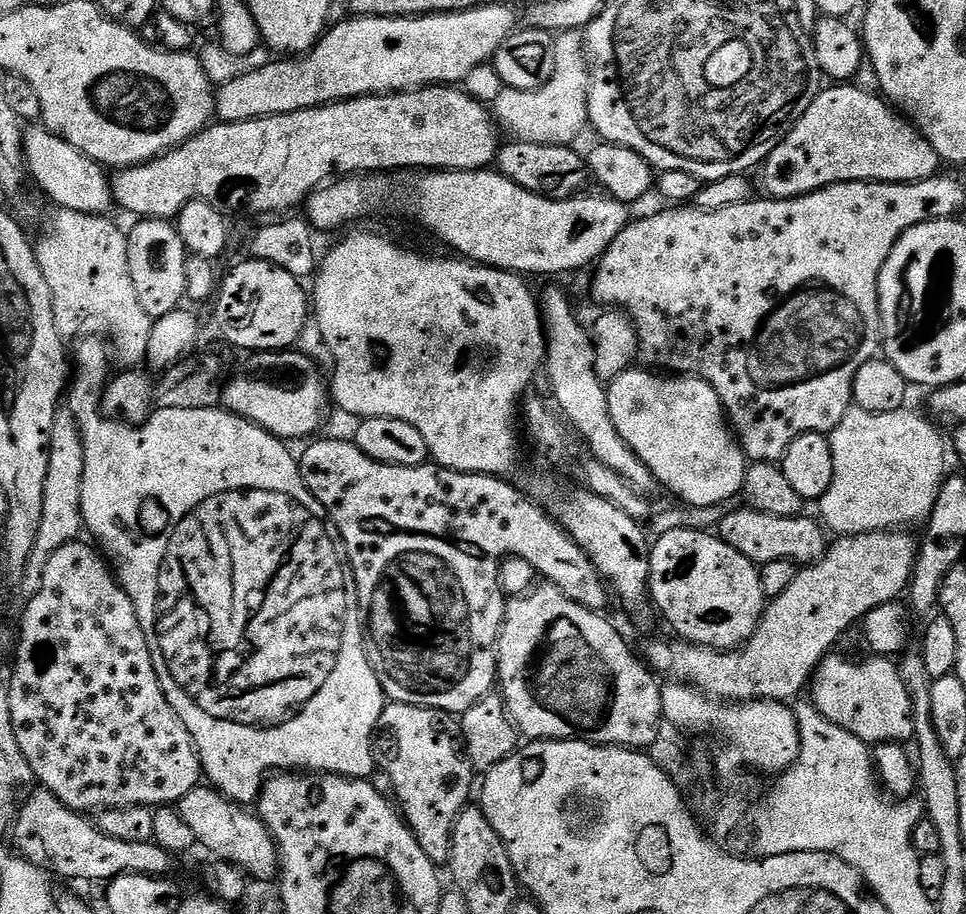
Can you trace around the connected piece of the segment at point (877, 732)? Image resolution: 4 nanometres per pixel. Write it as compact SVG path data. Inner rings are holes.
M836 655L825 656L810 681L810 700L816 709L869 746L911 741L918 725L912 721L912 696L908 693L908 684L892 665L895 663L888 658L871 658L859 664Z

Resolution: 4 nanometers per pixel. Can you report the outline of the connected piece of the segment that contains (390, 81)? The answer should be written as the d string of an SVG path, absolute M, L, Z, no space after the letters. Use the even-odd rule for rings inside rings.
M490 2L465 12L438 12L431 16L361 16L344 20L327 29L320 43L299 58L276 58L262 70L225 80L215 89L217 121L246 122L263 116L281 116L321 104L356 100L359 96L387 96L393 92L416 92L420 88L456 86L472 71L489 63L508 37L517 31L518 12Z

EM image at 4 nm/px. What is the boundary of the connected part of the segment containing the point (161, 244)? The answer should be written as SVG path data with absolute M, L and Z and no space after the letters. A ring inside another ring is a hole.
M137 219L127 233L130 278L134 278L134 290L138 290L138 302L153 321L162 319L186 300L186 262L189 250L176 232L175 223L166 220Z

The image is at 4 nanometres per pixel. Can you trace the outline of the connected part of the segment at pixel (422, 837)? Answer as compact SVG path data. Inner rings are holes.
M389 703L385 707L374 737L374 751L377 765L382 772L384 768L397 798L400 799L399 811L416 835L416 841L434 862L447 861L452 847L452 828L469 803L468 795L472 792L474 775L474 769L468 760L468 749L464 746L464 735L460 732L459 719L453 713L443 712L437 708Z

